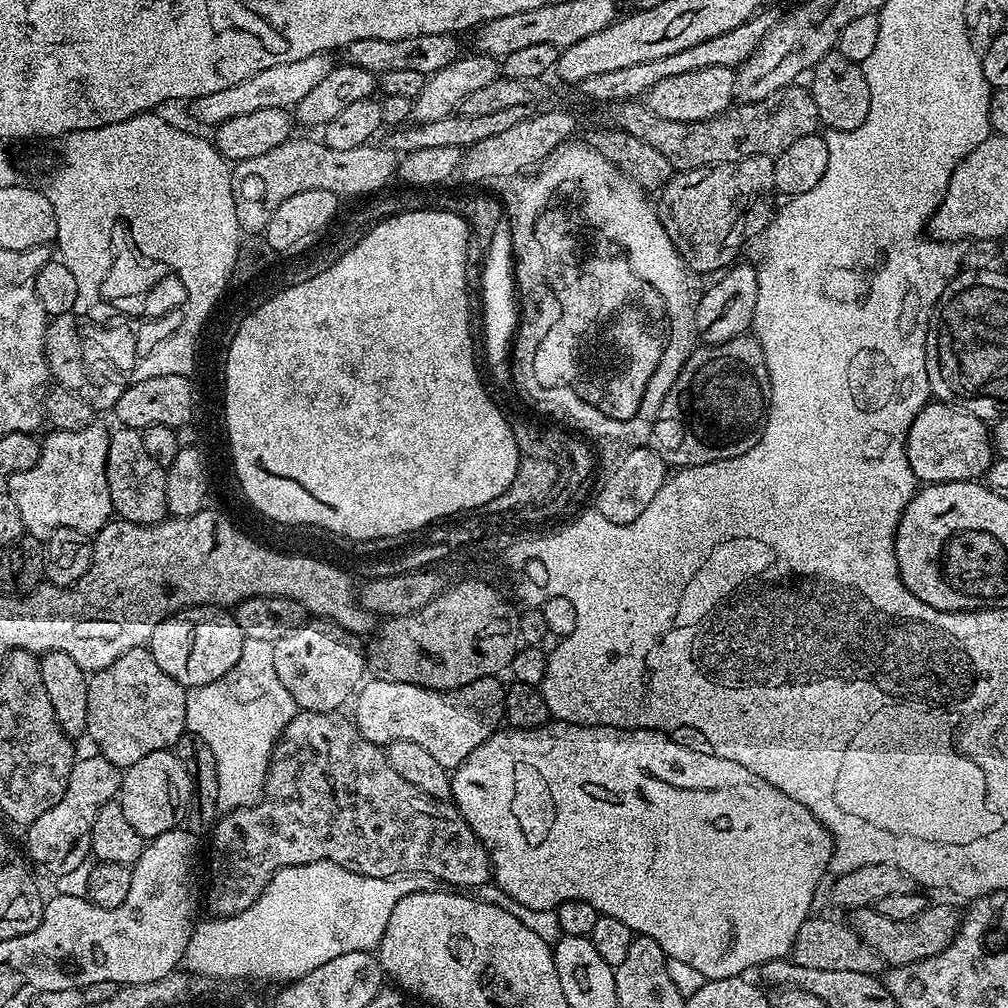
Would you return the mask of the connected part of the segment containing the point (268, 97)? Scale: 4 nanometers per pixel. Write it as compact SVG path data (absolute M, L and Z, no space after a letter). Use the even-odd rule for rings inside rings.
M319 52L310 54L310 58L298 58L298 62L270 62L266 70L258 70L258 74L238 82L238 86L226 86L226 90L218 90L215 94L202 94L202 98L187 105L188 112L200 124L217 126L227 119L255 113L257 110L274 107L295 109L296 104L302 102L302 98L306 98L306 94L310 94L310 90L314 90L314 86L318 86L326 74L330 74L334 67L332 58L329 53Z

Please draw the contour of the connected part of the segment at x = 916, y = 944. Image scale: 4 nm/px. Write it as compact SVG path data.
M936 904L926 906L922 914L918 914L909 920L895 920L886 918L876 912L875 907L854 908L847 913L846 923L853 928L871 948L880 955L885 965L913 964L919 960L930 958L942 950L954 938L956 929L960 927L961 917L948 904Z

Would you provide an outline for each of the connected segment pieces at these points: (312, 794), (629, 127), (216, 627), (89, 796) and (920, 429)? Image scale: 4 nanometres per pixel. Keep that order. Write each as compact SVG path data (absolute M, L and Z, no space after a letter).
M303 710L297 711L296 717L286 726L286 730L280 734L280 739L277 740L275 748L272 750L272 760L268 764L268 777L264 779L264 795L256 801L255 804L251 806L245 806L242 808L235 808L232 812L223 813L217 819L211 833L210 841L212 840L212 877L207 877L206 880L206 908L209 908L211 915L216 918L223 918L226 916L237 916L240 912L245 912L246 909L255 902L255 900L264 893L265 886L272 881L274 874L280 872L283 868L297 868L298 866L306 866L307 864L313 864L314 862L326 862L329 860L332 864L337 864L342 866L342 870L350 870L354 874L362 874L366 878L390 878L391 876L405 876L406 874L418 874L419 876L429 876L434 878L441 885L444 886L455 886L460 890L476 890L479 884L489 883L490 877L493 875L494 869L492 867L492 861L488 859L488 851L484 849L484 844L478 837L474 834L474 830L470 830L470 826L465 822L465 820L460 816L460 812L456 808L455 804L451 802L441 802L430 798L426 794L422 794L422 790L418 790L418 786L410 786L410 782L406 782L406 778L401 778L396 771L394 771L394 766L390 766L388 761L388 753L385 751L381 745L370 742L366 738L362 738L362 734L355 726L355 723L351 719L348 720L339 711L334 712L306 712Z
M800 86L779 88L774 90L774 94L766 94L766 98L758 102L737 103L714 118L698 122L670 122L658 118L647 107L640 105L639 108L636 100L619 100L607 105L607 123L654 146L654 150L666 157L666 162L670 162L676 172L713 168L751 156L774 158L779 152L786 150L786 146L798 142L798 138L813 135L821 127L820 115L812 100L811 91L807 87L796 87Z
M201 606L199 608L183 608L182 611L167 616L158 626L154 626L154 634L148 639L147 649L152 653L154 662L174 678L185 690L206 686L222 674L226 674L242 658L242 646L245 636L238 626L235 615L228 616L223 607Z
M99 754L92 756L81 755L70 770L70 782L66 782L66 794L58 798L58 802L42 818L35 820L33 824L27 825L28 832L28 856L36 864L41 864L46 871L52 872L53 877L61 876L70 870L82 866L84 860L89 859L92 847L90 846L90 830L94 826L94 818L98 818L98 810L106 806L111 800L117 799L120 791L121 769Z
M930 402L919 412L908 428L908 441L904 445L910 470L925 485L979 481L994 459L989 425L965 408L943 402Z

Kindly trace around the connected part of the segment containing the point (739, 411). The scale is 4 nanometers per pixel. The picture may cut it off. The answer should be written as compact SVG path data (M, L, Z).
M755 335L735 336L725 344L693 347L678 378L674 378L674 386L670 386L662 406L656 411L651 448L656 451L658 458L676 470L746 454L746 450L759 442L760 434L764 431L767 378L766 362Z

